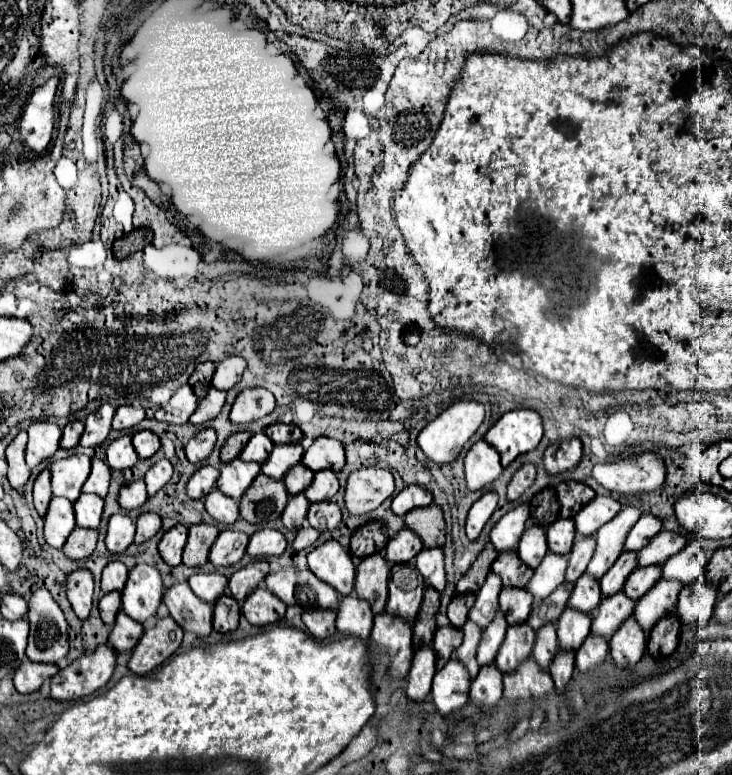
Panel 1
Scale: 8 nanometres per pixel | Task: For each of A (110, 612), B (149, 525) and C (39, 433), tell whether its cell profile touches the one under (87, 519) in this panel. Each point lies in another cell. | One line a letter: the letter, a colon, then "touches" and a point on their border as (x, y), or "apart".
A: apart
B: apart
C: apart

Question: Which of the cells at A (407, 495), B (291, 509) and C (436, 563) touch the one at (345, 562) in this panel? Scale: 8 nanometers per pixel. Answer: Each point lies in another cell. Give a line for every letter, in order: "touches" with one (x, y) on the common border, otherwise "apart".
A: apart
B: apart
C: apart

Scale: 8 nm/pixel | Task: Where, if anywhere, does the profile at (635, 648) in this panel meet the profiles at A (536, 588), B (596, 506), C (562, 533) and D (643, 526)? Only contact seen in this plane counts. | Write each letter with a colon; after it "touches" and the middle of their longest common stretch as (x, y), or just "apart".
A: apart
B: apart
C: apart
D: apart

